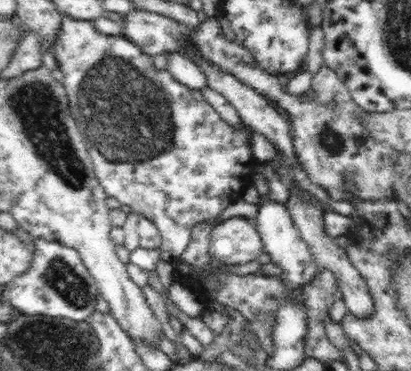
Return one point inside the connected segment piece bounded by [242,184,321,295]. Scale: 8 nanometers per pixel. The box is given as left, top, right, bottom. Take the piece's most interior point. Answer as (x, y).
(282, 242)

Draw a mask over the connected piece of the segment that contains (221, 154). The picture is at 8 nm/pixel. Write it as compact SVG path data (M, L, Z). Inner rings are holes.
M61 13L59 33L51 46L51 52L57 60L57 64L59 64L57 74L61 83L65 86L70 112L74 117L74 121L78 124L80 132L82 132L82 138L87 145L94 171L96 171L96 178L100 181L102 187L104 187L106 196L116 198L122 205L126 204L130 206L134 213L138 213L140 216L152 221L158 227L161 234L161 245L159 246L161 258L169 263L178 262L184 249L189 245L191 230L197 224L206 223L209 220L218 218L230 206L230 200L240 198L240 196L228 196L228 194L236 194L232 190L232 184L234 182L228 182L228 176L234 174L234 166L236 164L248 164L254 158L249 145L250 134L247 133L252 128L243 126L243 128L236 129L230 125L226 125L220 118L220 115L214 110L214 107L204 99L202 91L192 90L184 86L181 82L178 82L167 70L162 71L157 69L154 66L154 61L152 61L153 56L144 53L128 37L110 36L98 32L91 20L74 19L66 15L66 13ZM216 180L218 180L218 184L222 182L224 194L220 190L216 190Z

